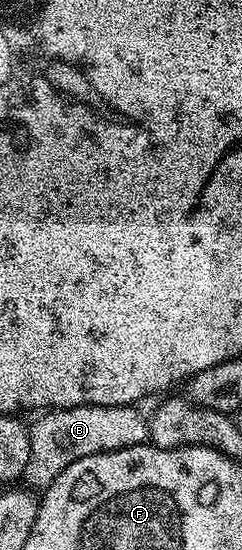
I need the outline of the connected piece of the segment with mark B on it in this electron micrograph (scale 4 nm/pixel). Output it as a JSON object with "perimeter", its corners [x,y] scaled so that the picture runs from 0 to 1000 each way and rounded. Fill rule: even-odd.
{"perimeter":[[[318,738],[260,745],[186,747],[120,776],[116,844],[99,851],[87,875],[128,893],[174,895],[314,836],[347,829],[463,822],[496,815],[583,811],[620,795],[607,755],[550,738]]]}

